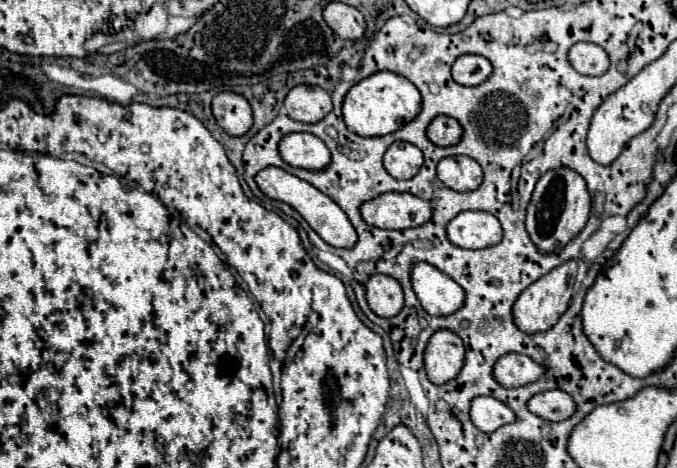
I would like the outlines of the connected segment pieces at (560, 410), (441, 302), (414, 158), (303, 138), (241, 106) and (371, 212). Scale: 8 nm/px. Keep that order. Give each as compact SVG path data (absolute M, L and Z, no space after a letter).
M561 389L545 391L545 393L531 397L527 407L531 409L531 413L535 413L535 415L547 419L547 421L565 421L577 409L575 401Z
M415 263L413 273L413 291L421 301L423 309L435 317L447 317L459 311L465 303L465 291L451 277L427 263Z
M393 143L385 157L383 157L385 169L395 179L411 179L419 173L423 165L423 153L411 145L411 143Z
M289 133L279 143L279 151L285 163L307 171L321 171L331 163L331 151L311 133Z
M219 93L213 99L213 115L217 123L233 137L245 135L253 125L251 105L243 95Z
M383 193L361 205L363 219L381 229L419 227L431 219L431 203L411 193Z

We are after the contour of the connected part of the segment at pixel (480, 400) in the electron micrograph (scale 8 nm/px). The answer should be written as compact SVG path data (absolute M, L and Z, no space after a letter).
M475 397L471 401L471 421L485 433L493 433L499 427L513 423L515 413L495 397Z

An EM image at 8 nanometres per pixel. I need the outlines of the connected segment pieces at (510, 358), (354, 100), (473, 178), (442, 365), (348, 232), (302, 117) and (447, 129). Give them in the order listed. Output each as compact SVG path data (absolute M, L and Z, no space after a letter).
M519 353L503 355L493 369L495 379L503 387L523 387L523 385L535 383L539 377L545 375L545 371L547 369L543 365L535 363L527 355L519 355Z
M377 71L357 85L353 85L343 101L343 119L345 125L361 137L379 137L389 135L421 113L421 93L405 77L391 71Z
M457 155L439 161L437 177L453 191L473 191L481 185L483 171L475 159Z
M439 329L433 333L427 349L425 349L425 369L429 381L435 385L443 385L455 379L463 367L465 345L459 335Z
M263 169L257 173L255 181L259 183L261 191L275 199L275 201L283 201L287 205L291 205L307 223L309 227L325 241L329 243L331 247L345 247L345 249L351 249L351 245L355 245L357 241L357 233L353 229L353 225L349 223L347 215L341 211L341 207L337 203L333 203L327 195L323 195L319 189L315 189L313 185L297 179L295 175L283 171L283 169Z
M297 85L285 97L285 109L293 121L317 123L327 113L331 113L333 103L331 95L325 89L317 85Z
M437 117L435 121L431 121L429 129L427 129L427 137L435 143L435 145L441 145L441 147L449 147L449 145L457 145L459 139L463 135L463 129L461 125L451 119L451 117Z

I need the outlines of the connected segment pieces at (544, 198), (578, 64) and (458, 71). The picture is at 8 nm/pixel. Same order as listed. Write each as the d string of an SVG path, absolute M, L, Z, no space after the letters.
M559 167L543 173L535 185L531 201L527 205L527 233L531 241L543 253L557 253L565 247L587 223L591 213L591 195L585 179L569 167Z
M575 43L569 61L581 75L603 75L609 69L607 51L595 43Z
M461 55L453 63L453 79L459 85L475 87L483 83L491 73L493 73L493 65L489 63L489 59L481 55Z

